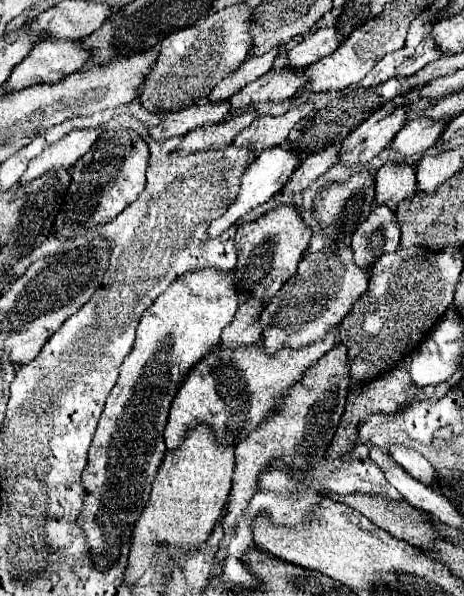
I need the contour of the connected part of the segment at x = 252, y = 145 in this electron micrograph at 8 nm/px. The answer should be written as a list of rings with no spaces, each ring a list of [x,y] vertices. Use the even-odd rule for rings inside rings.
[[[311,102],[301,104],[297,108],[291,108],[287,114],[271,118],[271,116],[261,116],[253,120],[251,126],[247,126],[243,132],[239,132],[233,138],[233,144],[237,148],[247,148],[255,156],[259,156],[263,150],[275,148],[283,144],[289,136],[289,130],[303,118],[307,116],[315,106]]]

